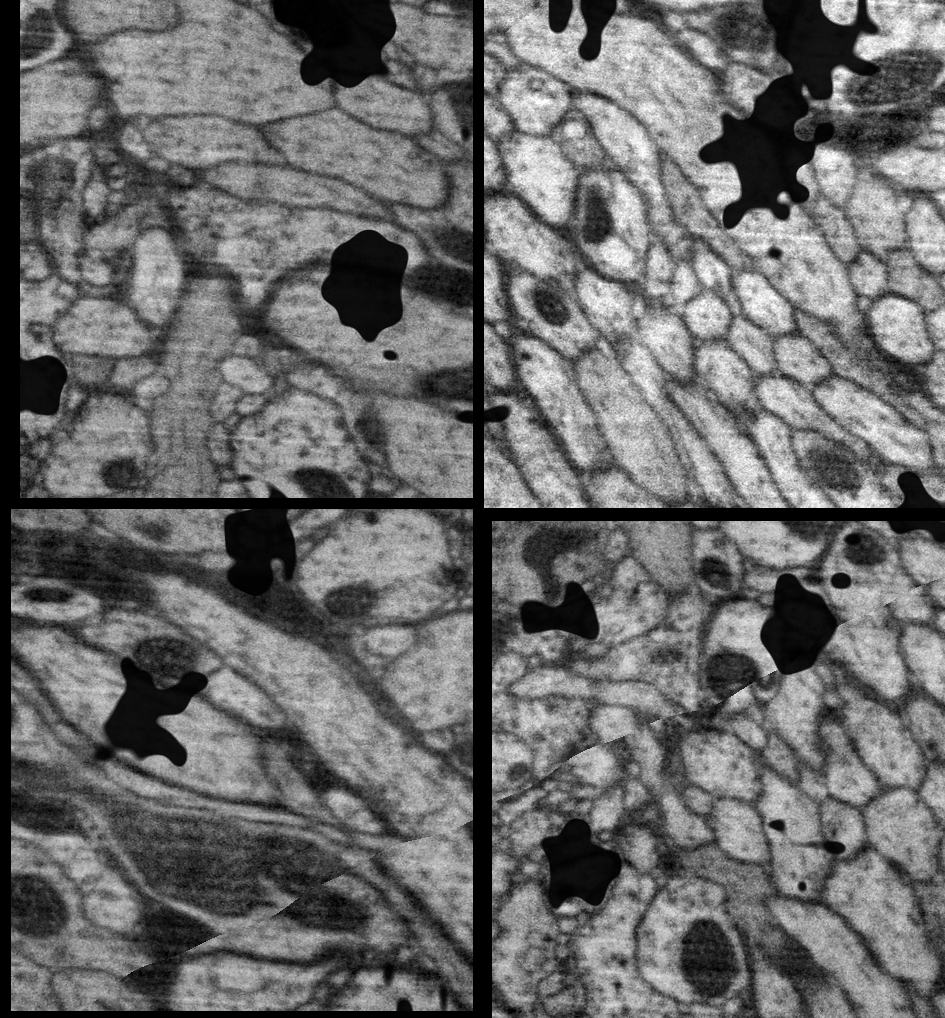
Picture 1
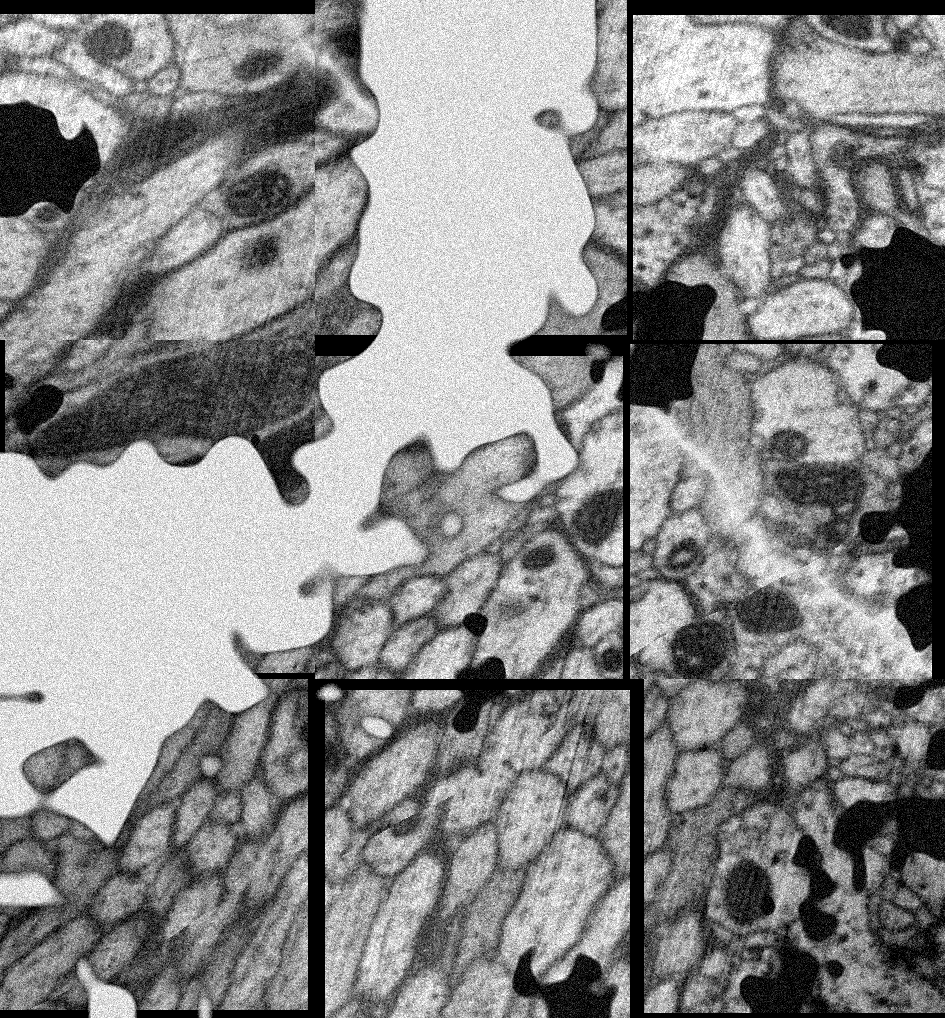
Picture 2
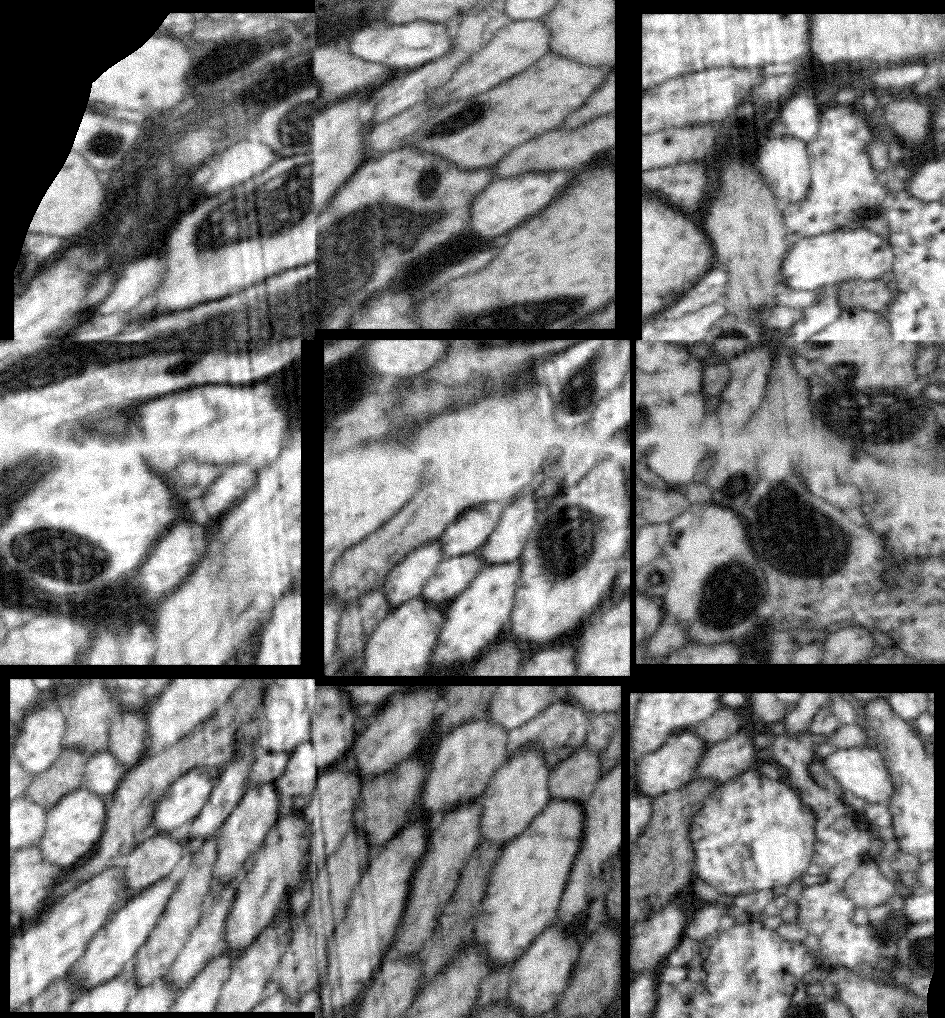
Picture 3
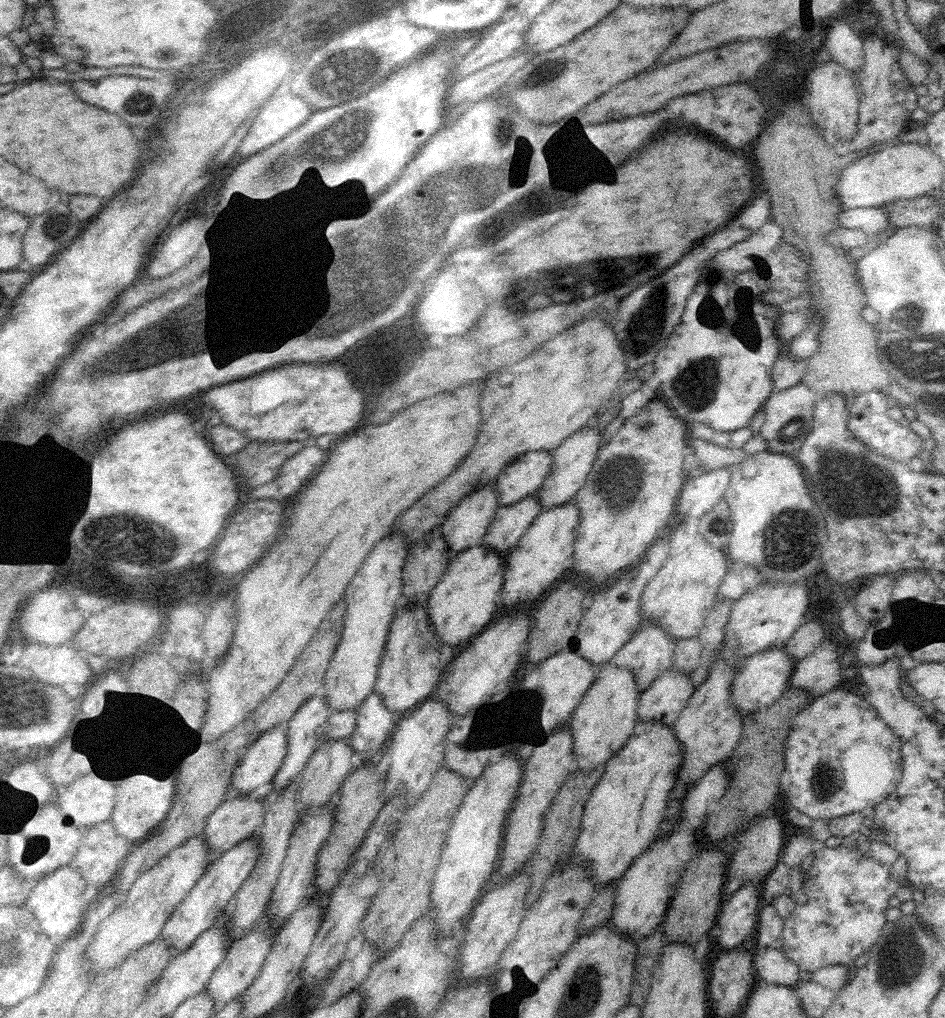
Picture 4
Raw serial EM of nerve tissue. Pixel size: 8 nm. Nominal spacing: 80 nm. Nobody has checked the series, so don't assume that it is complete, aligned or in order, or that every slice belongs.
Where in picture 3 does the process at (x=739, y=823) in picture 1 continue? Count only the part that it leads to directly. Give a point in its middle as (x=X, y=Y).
(x=674, y=764)

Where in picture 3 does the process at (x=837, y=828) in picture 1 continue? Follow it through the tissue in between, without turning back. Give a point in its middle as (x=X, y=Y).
(x=575, y=778)

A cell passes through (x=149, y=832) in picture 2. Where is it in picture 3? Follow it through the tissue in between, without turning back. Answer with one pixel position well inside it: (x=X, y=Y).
(x=182, y=802)

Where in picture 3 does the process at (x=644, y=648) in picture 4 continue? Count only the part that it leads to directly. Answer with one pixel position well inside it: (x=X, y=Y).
(x=562, y=729)

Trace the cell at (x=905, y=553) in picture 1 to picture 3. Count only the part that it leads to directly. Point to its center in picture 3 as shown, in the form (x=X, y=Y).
(x=506, y=545)

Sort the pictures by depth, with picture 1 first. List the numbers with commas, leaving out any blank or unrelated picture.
1, 2, 4, 3

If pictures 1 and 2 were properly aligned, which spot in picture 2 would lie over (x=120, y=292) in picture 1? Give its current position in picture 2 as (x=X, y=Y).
(x=787, y=276)

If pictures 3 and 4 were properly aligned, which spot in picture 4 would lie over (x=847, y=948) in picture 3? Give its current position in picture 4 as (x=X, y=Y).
(x=942, y=861)

